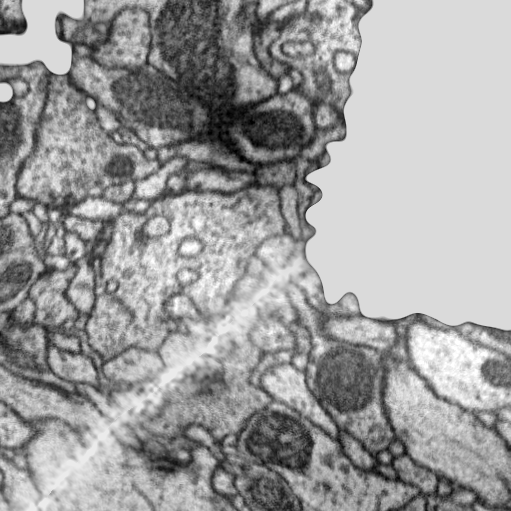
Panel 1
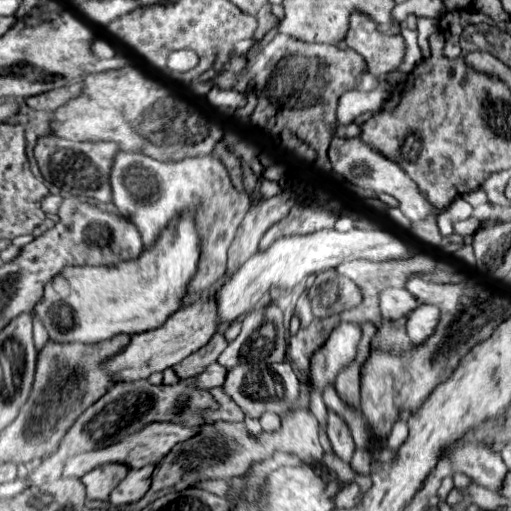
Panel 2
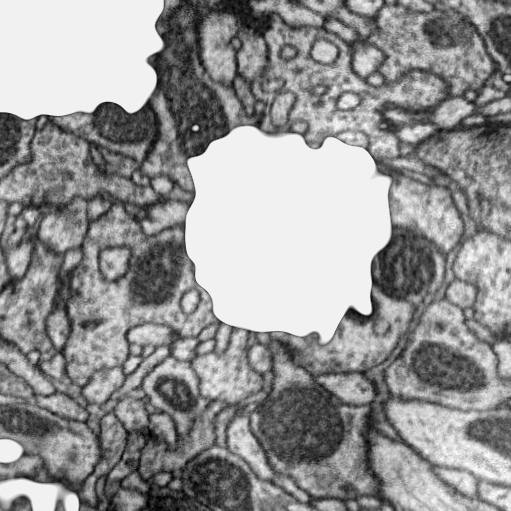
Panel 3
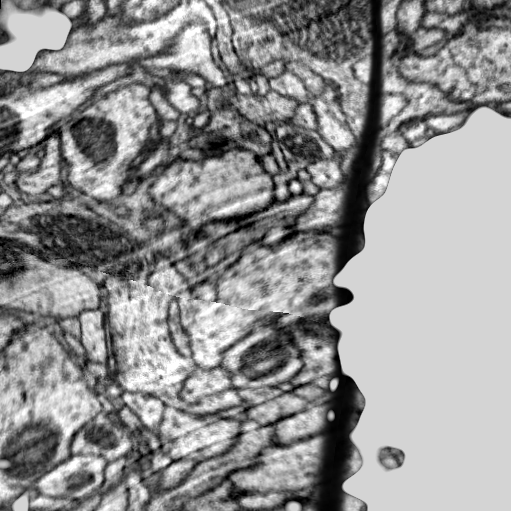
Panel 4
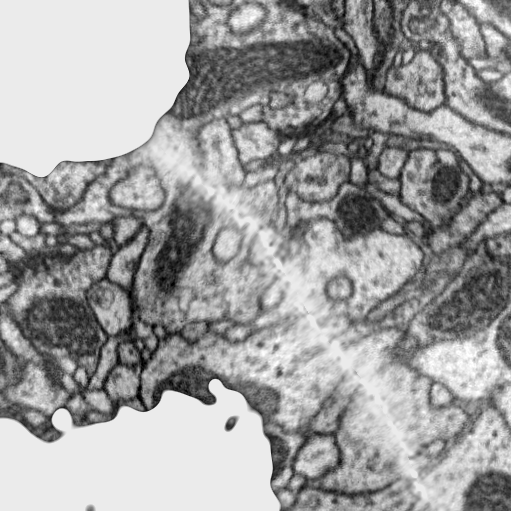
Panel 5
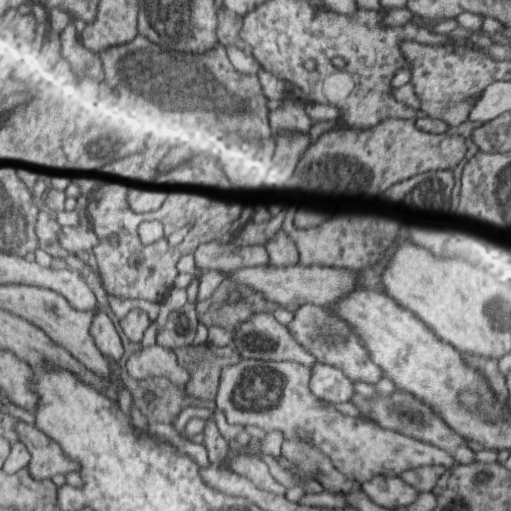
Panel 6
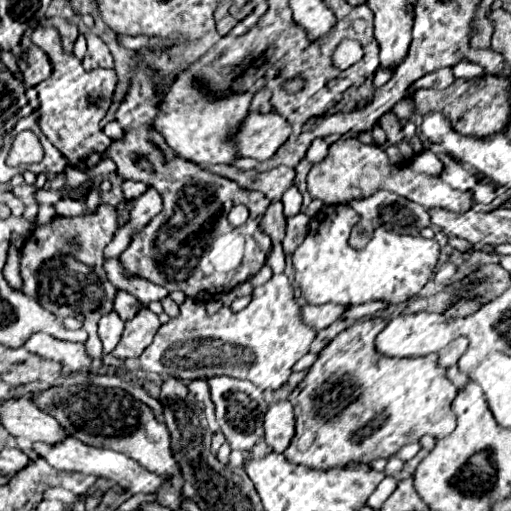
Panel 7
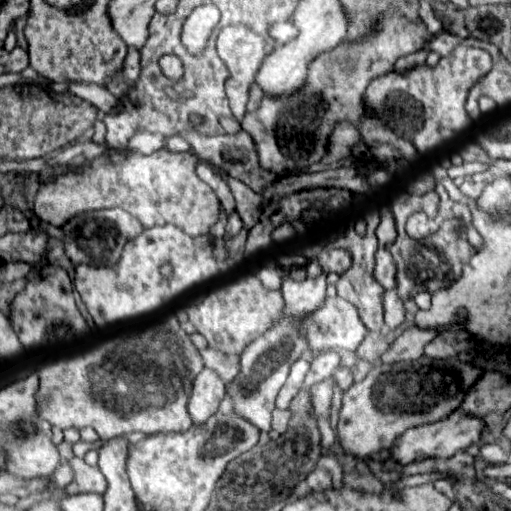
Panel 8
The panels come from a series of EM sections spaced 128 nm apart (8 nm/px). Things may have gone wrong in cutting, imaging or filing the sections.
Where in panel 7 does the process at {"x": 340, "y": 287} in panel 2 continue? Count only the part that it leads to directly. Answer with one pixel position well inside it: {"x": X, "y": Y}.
{"x": 231, "y": 498}

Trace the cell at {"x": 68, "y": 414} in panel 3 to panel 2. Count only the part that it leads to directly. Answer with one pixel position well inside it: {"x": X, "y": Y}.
{"x": 322, "y": 367}

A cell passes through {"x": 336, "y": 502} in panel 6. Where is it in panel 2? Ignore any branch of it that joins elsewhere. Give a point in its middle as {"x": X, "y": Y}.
{"x": 219, "y": 487}

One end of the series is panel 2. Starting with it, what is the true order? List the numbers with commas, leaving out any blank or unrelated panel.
2, 6, 1, 3, 8, 7, 5, 4

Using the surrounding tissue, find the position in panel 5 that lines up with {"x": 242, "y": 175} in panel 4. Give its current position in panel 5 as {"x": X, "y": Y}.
{"x": 325, "y": 246}

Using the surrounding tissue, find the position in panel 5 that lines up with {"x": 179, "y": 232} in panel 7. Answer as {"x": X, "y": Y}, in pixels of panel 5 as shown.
{"x": 168, "y": 262}

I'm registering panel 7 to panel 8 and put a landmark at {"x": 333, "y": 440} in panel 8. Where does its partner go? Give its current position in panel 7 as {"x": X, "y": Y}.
{"x": 164, "y": 453}

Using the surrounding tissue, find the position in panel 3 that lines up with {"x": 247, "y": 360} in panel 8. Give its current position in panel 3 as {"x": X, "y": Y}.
{"x": 210, "y": 415}

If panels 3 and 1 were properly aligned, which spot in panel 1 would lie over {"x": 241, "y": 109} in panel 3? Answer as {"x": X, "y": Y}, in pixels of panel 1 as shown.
{"x": 267, "y": 78}

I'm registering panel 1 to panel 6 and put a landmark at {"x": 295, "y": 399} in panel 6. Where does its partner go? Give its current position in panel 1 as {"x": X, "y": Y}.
{"x": 316, "y": 452}

